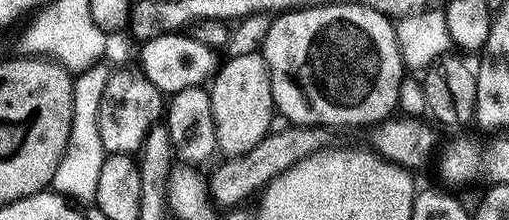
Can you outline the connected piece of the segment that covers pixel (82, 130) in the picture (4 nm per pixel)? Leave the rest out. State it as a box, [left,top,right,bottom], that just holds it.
[50,64,109,204]

